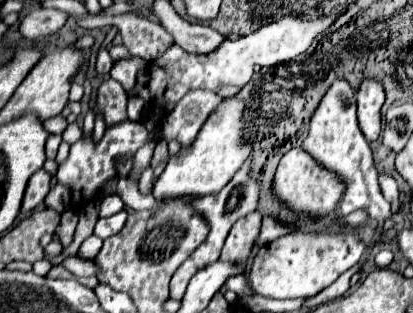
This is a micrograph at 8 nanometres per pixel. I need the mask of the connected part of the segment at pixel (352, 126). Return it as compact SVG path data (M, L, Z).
M335 80L311 116L309 134L303 140L303 148L321 166L339 174L345 180L347 188L337 206L343 216L347 216L349 212L355 212L357 208L367 208L369 216L373 220L377 220L379 224L383 224L387 218L391 218L389 216L391 210L389 210L389 202L381 194L381 188L377 182L377 170L373 166L373 154L371 154L369 142L365 140L363 132L359 130L355 110L357 110L355 90L345 80Z

